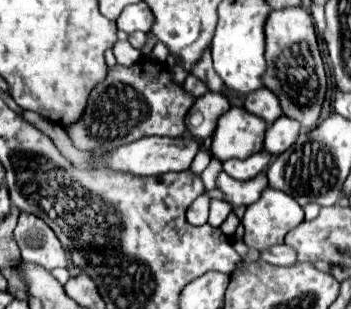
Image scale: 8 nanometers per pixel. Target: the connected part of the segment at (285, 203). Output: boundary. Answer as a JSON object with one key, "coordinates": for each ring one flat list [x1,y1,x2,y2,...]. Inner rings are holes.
{"coordinates":[[268,186,260,200,250,204,244,212,244,242,256,250,282,244,284,236,302,220,304,210,298,206,298,202,294,202,294,198,290,198,286,192]]}

